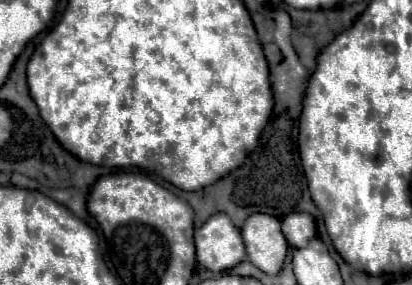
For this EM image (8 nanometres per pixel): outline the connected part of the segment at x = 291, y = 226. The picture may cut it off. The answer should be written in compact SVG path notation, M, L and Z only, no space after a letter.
M291 212L281 220L281 230L293 248L303 248L315 236L315 220L305 212Z

